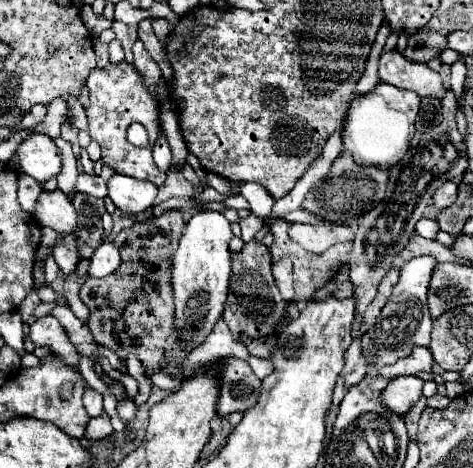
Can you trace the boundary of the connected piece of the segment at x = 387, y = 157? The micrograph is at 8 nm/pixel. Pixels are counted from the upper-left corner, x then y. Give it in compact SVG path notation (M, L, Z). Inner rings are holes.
M377 84L377 88L369 94L355 96L355 100L349 106L343 128L345 150L353 154L357 164L377 166L381 170L393 168L409 150L409 140L415 130L419 104L421 98L415 96L415 92L391 88L389 84Z

